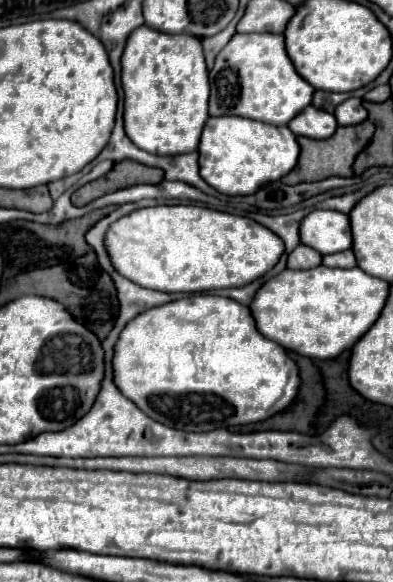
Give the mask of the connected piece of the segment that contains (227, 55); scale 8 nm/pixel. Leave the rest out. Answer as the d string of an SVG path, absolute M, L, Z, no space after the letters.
M235 33L217 55L215 67L211 69L209 113L213 117L237 115L271 125L287 125L311 105L313 93L315 89L295 73L285 51L283 35Z

